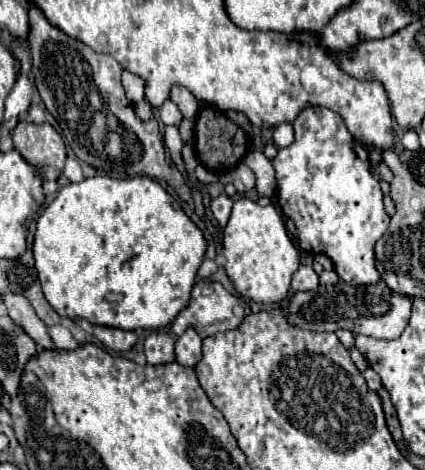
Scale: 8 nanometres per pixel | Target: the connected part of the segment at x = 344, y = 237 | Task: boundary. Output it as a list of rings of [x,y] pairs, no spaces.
[[[307,106],[293,128],[295,142],[279,148],[273,168],[279,204],[295,222],[301,248],[323,252],[347,284],[377,284],[381,276],[375,266],[375,244],[387,232],[391,218],[383,206],[379,180],[369,172],[367,150],[347,132],[343,118],[329,108]]]

